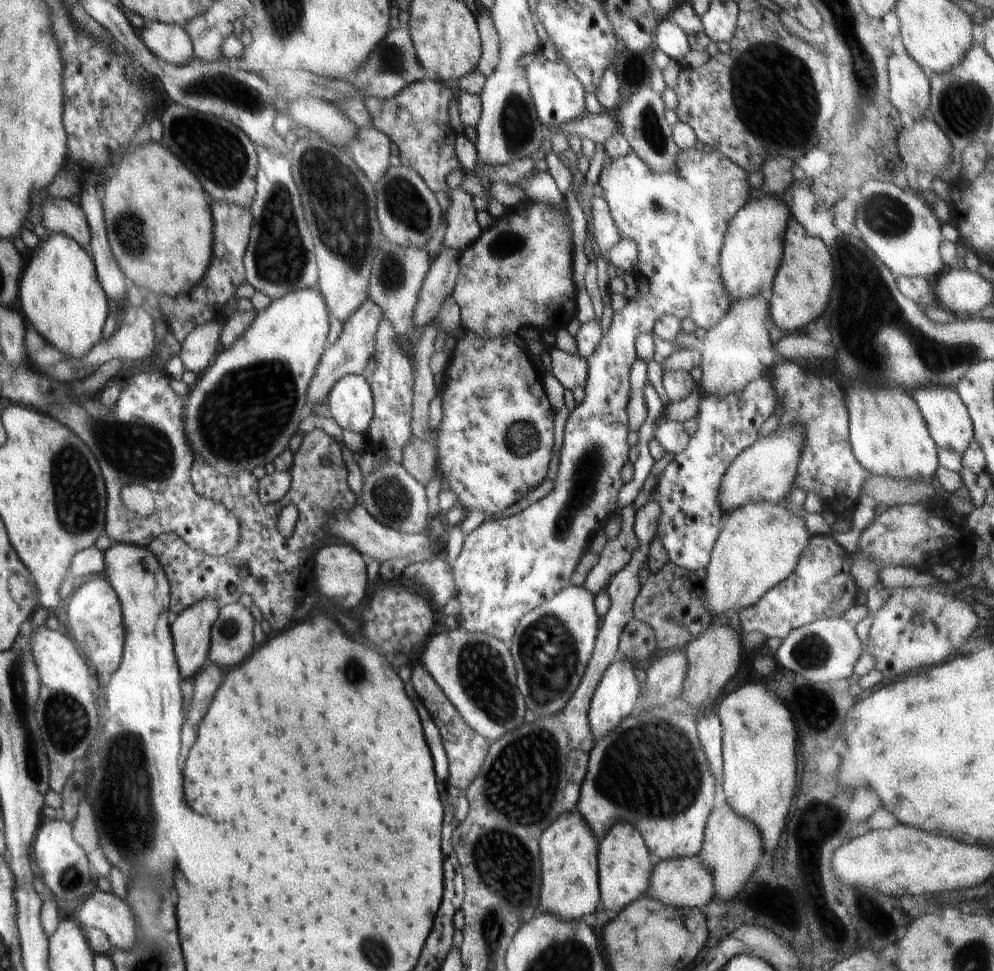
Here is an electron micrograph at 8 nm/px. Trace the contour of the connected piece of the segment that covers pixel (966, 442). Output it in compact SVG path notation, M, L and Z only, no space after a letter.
M922 386L922 388L918 388L914 392L912 398L916 400L916 405L922 414L922 418L926 420L928 434L934 440L938 451L947 449L963 454L970 448L970 444L974 439L972 422L964 402L962 402L954 388L944 388L944 386L942 388L940 386L926 386L924 388Z

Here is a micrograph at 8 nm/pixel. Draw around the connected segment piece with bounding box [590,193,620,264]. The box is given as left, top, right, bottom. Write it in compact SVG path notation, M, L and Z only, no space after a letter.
M599 193L592 198L590 210L592 212L592 228L594 228L593 232L596 244L598 244L598 256L609 264L607 260L607 256L609 255L608 249L620 240L616 223L613 221L607 202Z

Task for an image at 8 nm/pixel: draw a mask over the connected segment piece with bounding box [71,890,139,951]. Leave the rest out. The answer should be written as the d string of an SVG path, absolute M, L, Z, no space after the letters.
M96 890L71 911L71 917L79 920L86 930L103 930L109 938L112 950L127 951L135 947L135 942L139 939L139 930L136 936L136 920L130 908L131 905L126 902L126 899L112 892Z

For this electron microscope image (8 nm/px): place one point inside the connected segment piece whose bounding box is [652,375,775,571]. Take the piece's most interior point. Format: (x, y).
(687, 491)

